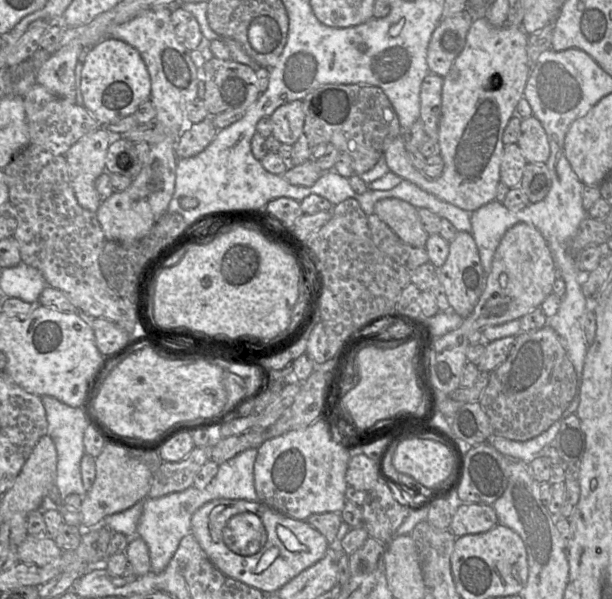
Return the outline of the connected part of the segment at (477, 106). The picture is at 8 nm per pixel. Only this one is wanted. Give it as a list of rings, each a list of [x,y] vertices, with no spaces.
[[[486,17],[473,21],[462,52],[454,60],[442,86],[438,146],[444,162],[438,178],[428,178],[407,157],[402,136],[386,142],[383,157],[389,170],[422,190],[465,211],[473,212],[496,199],[504,151],[504,130],[531,72],[527,57],[528,34],[522,27],[495,27]]]

